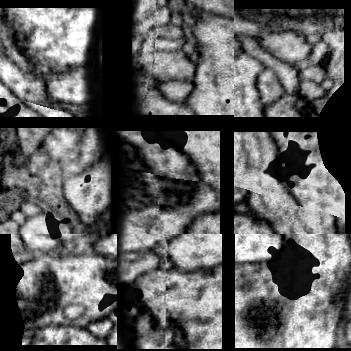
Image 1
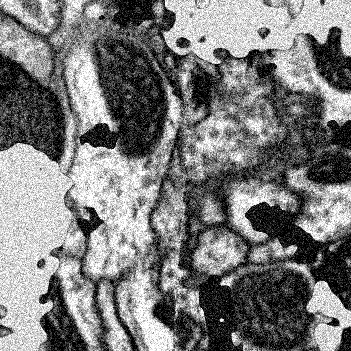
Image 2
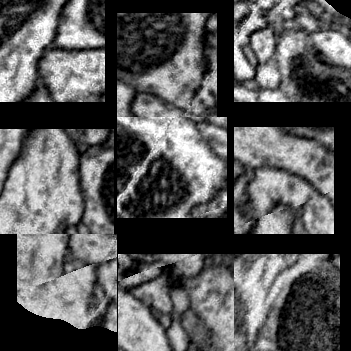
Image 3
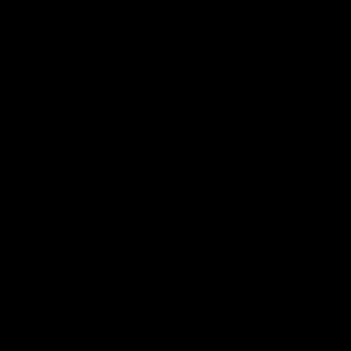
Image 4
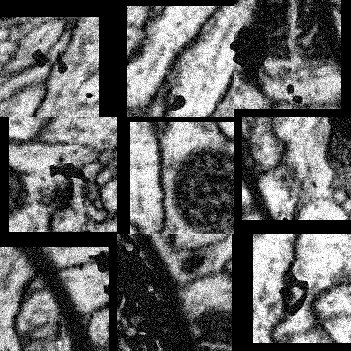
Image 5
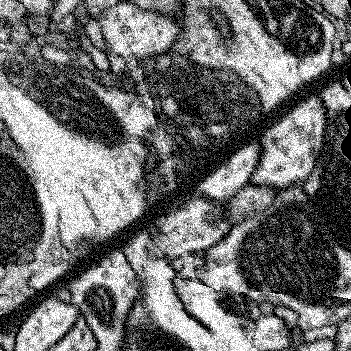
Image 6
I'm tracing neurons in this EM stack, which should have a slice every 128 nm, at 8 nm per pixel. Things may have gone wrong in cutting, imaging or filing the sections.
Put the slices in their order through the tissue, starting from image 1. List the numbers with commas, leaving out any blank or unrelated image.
1, 5, 3, 6, 2

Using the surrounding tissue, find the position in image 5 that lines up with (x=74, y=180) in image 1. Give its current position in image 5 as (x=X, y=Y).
(x=307, y=163)

